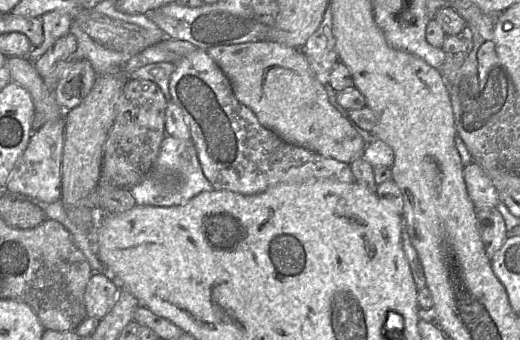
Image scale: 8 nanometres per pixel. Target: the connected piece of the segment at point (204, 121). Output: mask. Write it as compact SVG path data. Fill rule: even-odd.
M196 48L175 64L170 75L171 100L181 109L204 176L215 190L255 195L281 183L332 179L356 182L350 165L282 140L263 127L235 97L230 81L206 51Z

